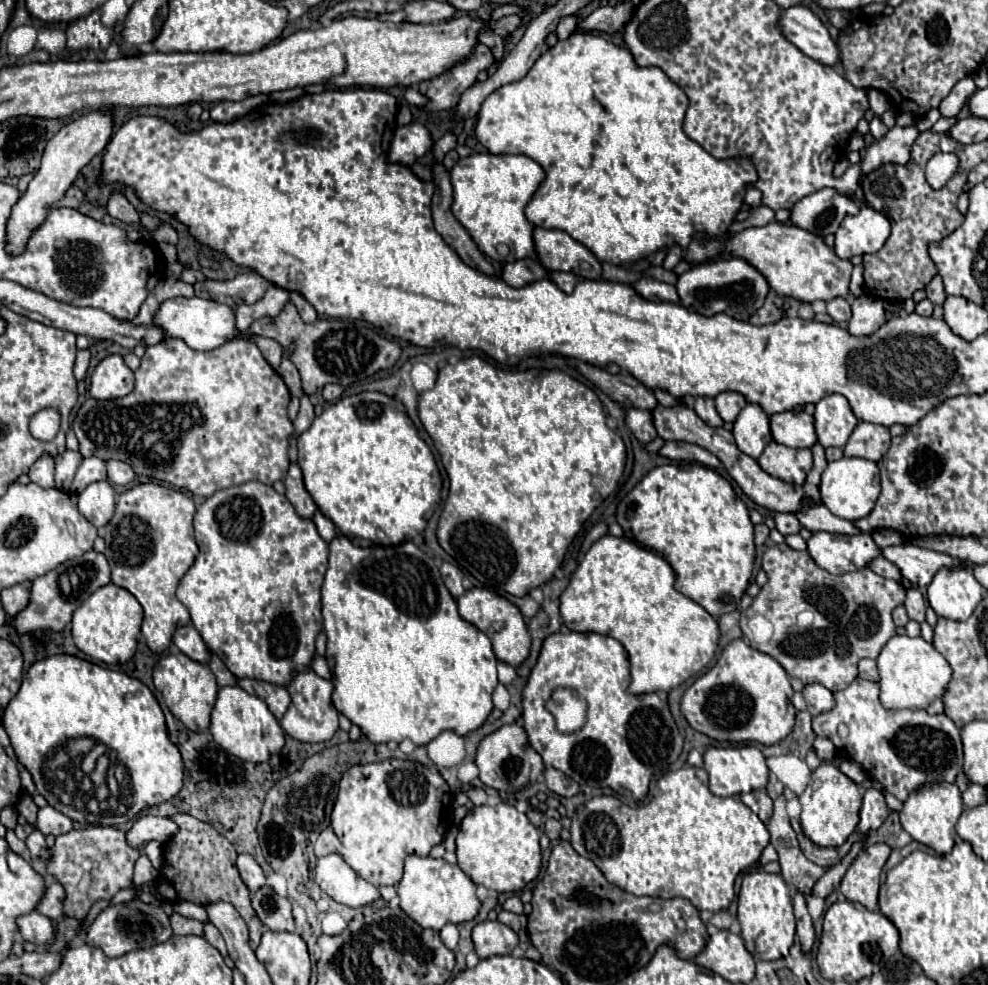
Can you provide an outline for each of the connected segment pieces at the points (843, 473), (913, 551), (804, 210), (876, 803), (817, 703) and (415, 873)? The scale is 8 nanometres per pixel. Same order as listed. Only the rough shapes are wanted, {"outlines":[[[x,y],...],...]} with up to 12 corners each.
{"outlines":[[[841,458],[821,474],[821,502],[865,518],[879,498],[879,468]],[[913,544],[885,546],[913,586],[927,588],[941,566],[965,564]],[[831,188],[791,208],[791,224],[813,234],[833,234],[859,202]],[[877,788],[863,796],[859,832],[877,830],[889,816]],[[821,684],[801,690],[807,710],[817,716],[833,708],[833,694]],[[407,856],[397,894],[421,928],[469,922],[477,884],[443,858]]]}

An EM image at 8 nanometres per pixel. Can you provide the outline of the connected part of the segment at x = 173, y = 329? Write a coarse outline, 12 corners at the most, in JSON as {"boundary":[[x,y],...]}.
{"boundary":[[197,296],[161,302],[153,326],[193,350],[237,336],[233,308]]}

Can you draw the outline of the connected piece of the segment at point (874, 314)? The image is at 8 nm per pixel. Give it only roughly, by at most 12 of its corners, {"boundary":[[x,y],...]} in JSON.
{"boundary":[[863,294],[851,302],[847,330],[869,336],[885,324],[883,302]]}

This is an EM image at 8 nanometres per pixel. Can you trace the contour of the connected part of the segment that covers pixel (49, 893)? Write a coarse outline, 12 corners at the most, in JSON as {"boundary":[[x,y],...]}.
{"boundary":[[47,886],[35,910],[51,920],[63,914],[63,888]]}

